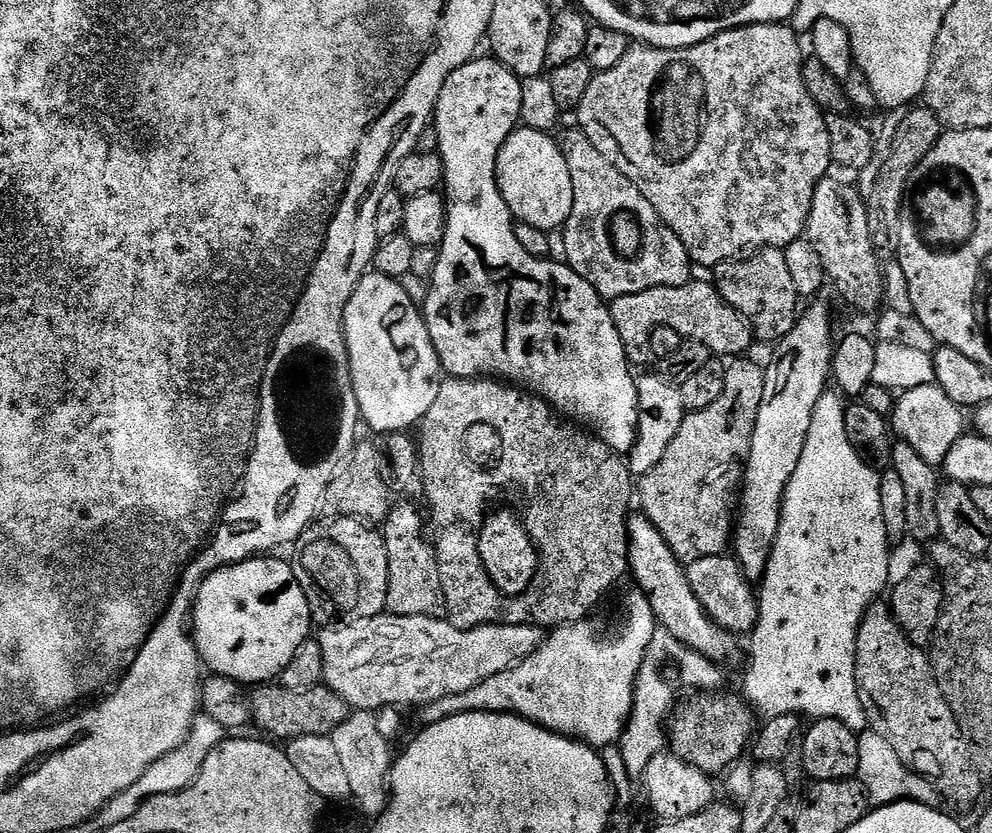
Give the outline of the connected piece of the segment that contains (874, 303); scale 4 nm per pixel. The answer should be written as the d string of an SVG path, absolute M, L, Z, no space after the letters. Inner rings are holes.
M828 174L812 190L810 218L806 222L806 238L822 254L822 266L826 266L831 287L836 287L837 294L860 312L872 312L885 303L882 260L871 241L867 208L855 183L847 184Z

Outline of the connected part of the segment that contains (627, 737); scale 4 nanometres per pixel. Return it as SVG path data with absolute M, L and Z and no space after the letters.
M658 630L654 638L650 638L650 648L646 650L646 658L642 658L642 666L638 670L632 713L618 741L620 760L630 775L643 777L650 758L665 751L666 721L681 697L693 690L719 689L724 680L720 672L723 672L721 665L683 644L674 638L674 634Z

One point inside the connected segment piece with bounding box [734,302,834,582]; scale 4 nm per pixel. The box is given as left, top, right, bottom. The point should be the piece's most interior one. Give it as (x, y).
(800, 373)

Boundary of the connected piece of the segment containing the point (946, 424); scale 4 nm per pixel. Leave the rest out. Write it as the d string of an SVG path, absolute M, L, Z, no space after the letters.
M933 383L906 389L895 397L890 427L899 439L914 446L914 450L918 450L918 454L922 454L926 462L940 466L943 465L946 454L950 454L950 446L954 446L954 442L958 442L958 438L965 435L964 416L965 409L950 402L946 390Z

